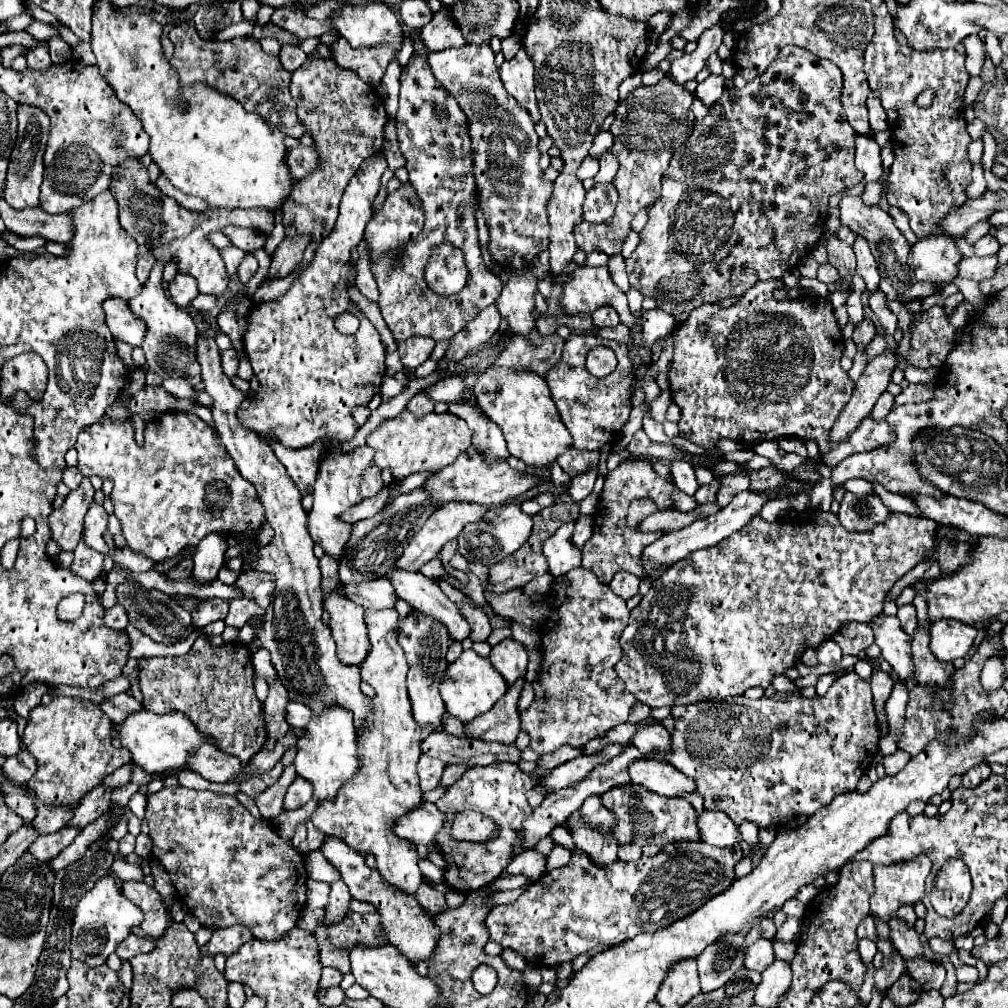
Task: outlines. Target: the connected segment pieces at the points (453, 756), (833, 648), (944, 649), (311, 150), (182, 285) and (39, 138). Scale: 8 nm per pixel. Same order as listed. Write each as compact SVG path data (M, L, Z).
M430 732L428 738L420 744L422 752L440 758L446 764L470 764L470 766L486 766L498 760L518 762L520 750L512 744L500 742L484 742L484 740L466 740L452 736L448 732Z
M834 640L823 642L816 652L819 662L828 666L837 664L843 656L841 648Z
M936 620L930 626L930 650L942 662L952 662L968 654L976 638L976 628L958 620Z
M296 146L292 150L288 150L288 162L290 162L290 170L292 176L296 180L306 178L308 174L312 174L318 166L320 166L320 154L316 150L316 146Z
M178 272L176 278L172 280L172 286L168 286L168 290L172 290L172 300L180 308L186 308L198 296L198 282L190 274Z
M18 104L18 138L10 156L6 190L4 190L4 200L16 210L22 210L26 206L38 206L38 194L44 174L42 154L48 142L48 134L50 134L50 118L46 116L46 112L30 104Z

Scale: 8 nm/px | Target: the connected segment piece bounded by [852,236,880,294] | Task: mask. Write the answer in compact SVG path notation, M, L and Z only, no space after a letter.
M862 236L856 238L856 242L854 242L852 248L854 248L856 260L858 260L856 272L864 278L866 290L868 290L870 294L874 294L874 292L880 288L880 272L878 272L878 268L876 268L876 260L874 260L874 256L872 256L872 252L870 252L866 240L862 240Z

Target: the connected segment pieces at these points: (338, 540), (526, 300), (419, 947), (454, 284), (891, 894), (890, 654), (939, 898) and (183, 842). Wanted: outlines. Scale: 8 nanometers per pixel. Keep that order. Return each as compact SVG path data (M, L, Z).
M324 438L324 442L326 442L326 450L322 454L318 480L314 486L314 508L308 514L308 532L314 538L314 542L318 542L324 548L324 552L338 558L342 554L342 548L346 546L346 538L350 536L350 528L352 528L350 524L342 524L338 520L338 516L346 508L350 508L352 504L362 500L360 482L362 482L366 468L372 466L374 448L360 446L352 452L342 452L342 442L336 442L330 438Z
M530 270L514 274L504 286L500 298L496 300L500 314L508 320L514 334L528 336L536 326L536 316L534 316L536 310L534 296L538 290L536 284L538 278Z
M326 836L318 850L336 870L340 870L342 880L346 882L346 886L350 888L350 894L356 900L372 902L378 908L380 920L382 924L386 924L386 932L390 932L390 944L394 944L412 962L426 960L430 956L430 952L436 948L436 942L438 942L438 928L434 928L434 922L424 914L424 910L420 908L414 896L410 896L404 890L398 890L396 886L390 886L376 868L370 868L366 864L366 858L358 850L350 848L338 836Z
M450 244L438 246L426 266L428 286L434 292L440 292L442 296L450 296L460 292L466 280L468 280L468 270L464 266L462 254L456 252L456 248Z
M918 856L906 864L894 866L876 866L874 884L876 892L870 898L872 914L888 924L894 912L904 904L914 904L924 896L924 882L930 874L932 862L928 856Z
M884 616L880 620L874 618L872 628L876 634L876 644L882 650L882 658L898 674L898 680L906 682L914 674L910 636L902 632L902 626L898 624L896 616Z
M950 858L944 862L944 866L940 868L934 880L930 902L938 914L952 918L958 912L962 912L962 908L966 906L970 890L972 884L966 864L958 858Z
M170 786L170 788L162 788L160 792L156 794L150 794L148 796L148 806L146 806L146 822L148 822L148 836L152 840L152 856L156 856L166 872L170 874L170 880L172 884L176 886L178 890L178 900L190 908L190 912L194 916L198 916L198 920L202 922L202 926L206 928L224 928L224 926L230 926L230 924L244 924L252 930L254 938L258 940L276 940L280 936L284 936L290 928L296 926L300 914L302 914L302 908L304 908L304 902L306 902L306 870L304 870L304 856L290 844L290 842L284 842L276 830L270 828L270 824L266 822L256 822L252 818L252 814L236 800L236 796L220 796L220 794L214 794L214 792L196 792L196 790L190 790L190 788L184 788L184 786Z

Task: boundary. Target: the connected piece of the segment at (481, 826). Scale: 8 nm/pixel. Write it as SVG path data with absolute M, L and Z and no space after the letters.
M460 812L452 824L452 836L456 840L482 842L494 832L494 822L478 812Z

